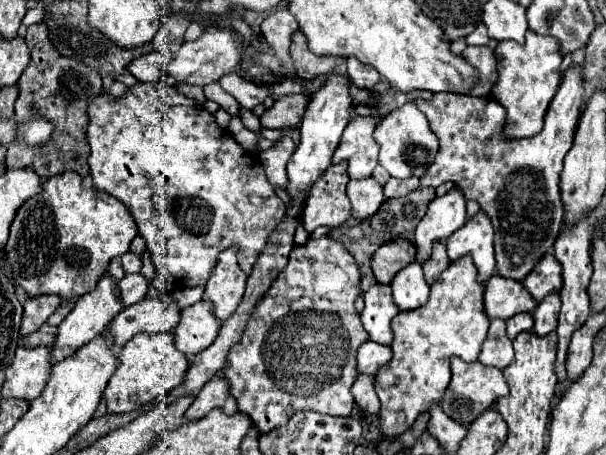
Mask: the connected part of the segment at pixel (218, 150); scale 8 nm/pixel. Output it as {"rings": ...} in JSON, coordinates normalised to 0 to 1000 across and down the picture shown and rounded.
{"rings":[[[271,176],[257,180],[257,185],[221,185],[218,193],[208,198],[205,211],[198,215],[185,215],[178,207],[165,207],[158,211],[149,229],[145,229],[145,281],[142,281],[142,308],[145,308],[145,321],[152,330],[149,347],[145,347],[145,360],[149,360],[149,387],[155,391],[155,409],[188,435],[195,435],[208,457],[211,466],[218,470],[224,497],[228,497],[228,514],[241,527],[241,545],[251,563],[251,576],[257,580],[257,598],[267,598],[264,611],[274,611],[274,607],[284,607],[294,624],[300,629],[337,629],[343,620],[343,607],[347,607],[347,593],[353,589],[356,580],[356,563],[373,549],[376,541],[383,536],[393,536],[396,549],[393,549],[393,580],[396,589],[413,602],[426,563],[429,563],[429,549],[439,541],[439,527],[446,519],[446,510],[465,488],[469,470],[472,470],[472,448],[465,444],[465,435],[455,426],[452,409],[439,396],[439,382],[436,382],[436,369],[432,360],[413,338],[406,334],[370,281],[363,281],[356,273],[356,259],[353,251],[347,251],[333,229],[327,229],[323,220],[290,202],[287,189],[274,185]]]}

